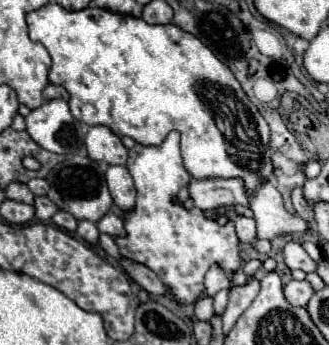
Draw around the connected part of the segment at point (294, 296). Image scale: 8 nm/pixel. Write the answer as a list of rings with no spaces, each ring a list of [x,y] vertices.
[[[291,280],[285,288],[283,288],[283,294],[287,298],[287,302],[291,306],[299,306],[299,308],[305,308],[309,298],[313,296],[313,288],[307,280],[299,282],[299,280]]]

